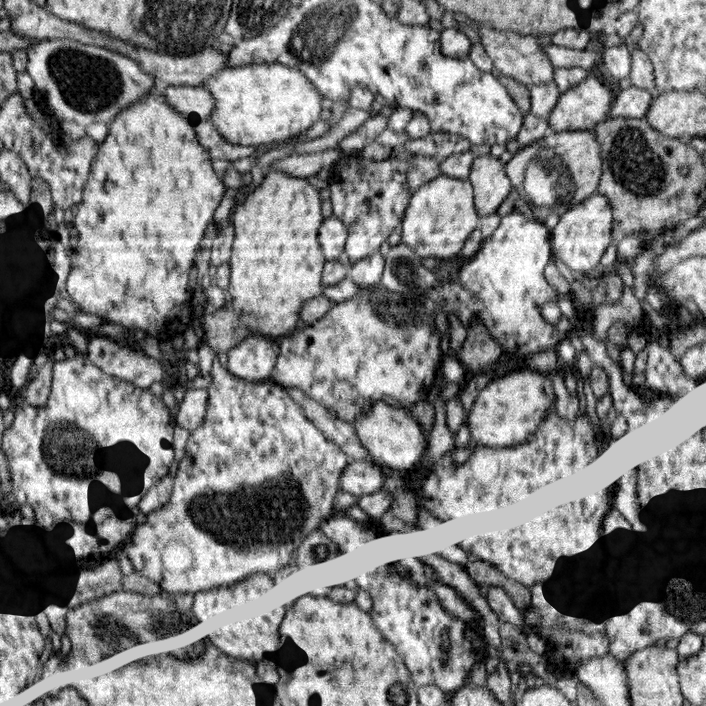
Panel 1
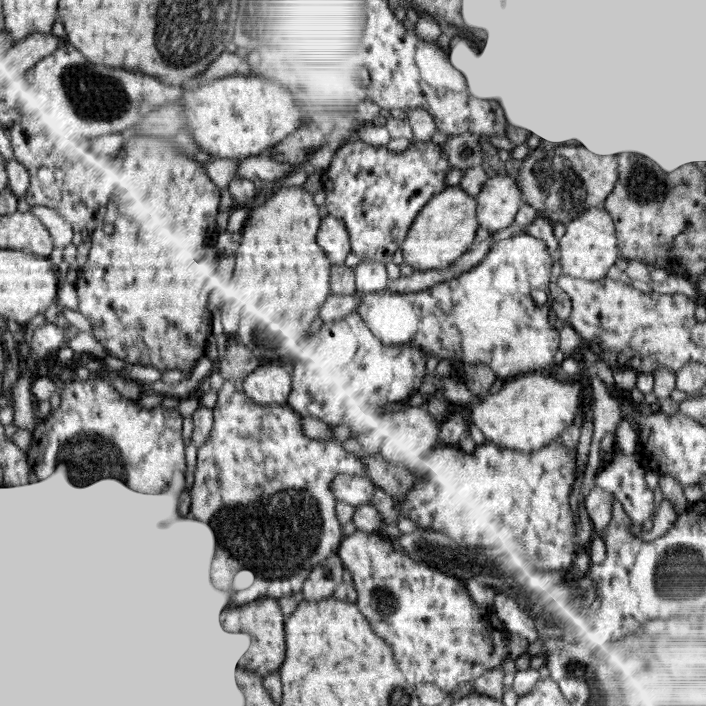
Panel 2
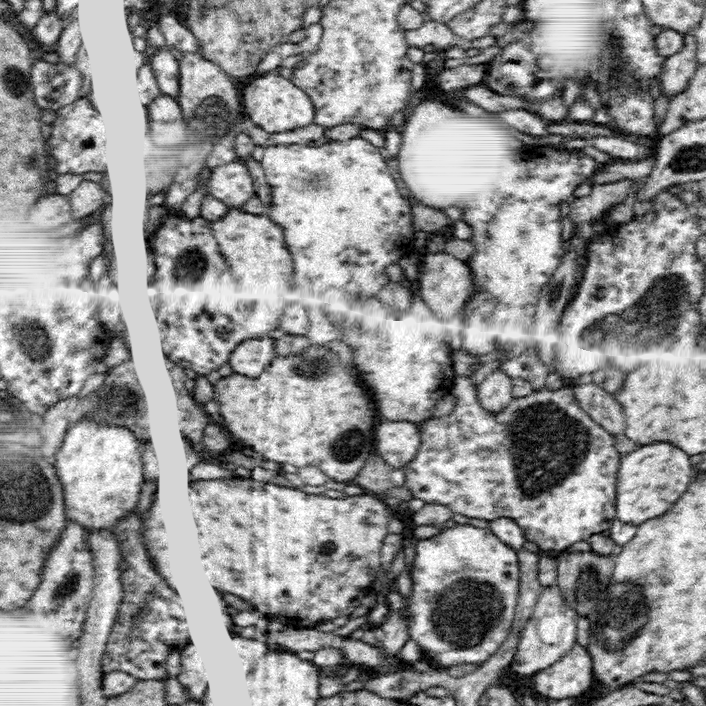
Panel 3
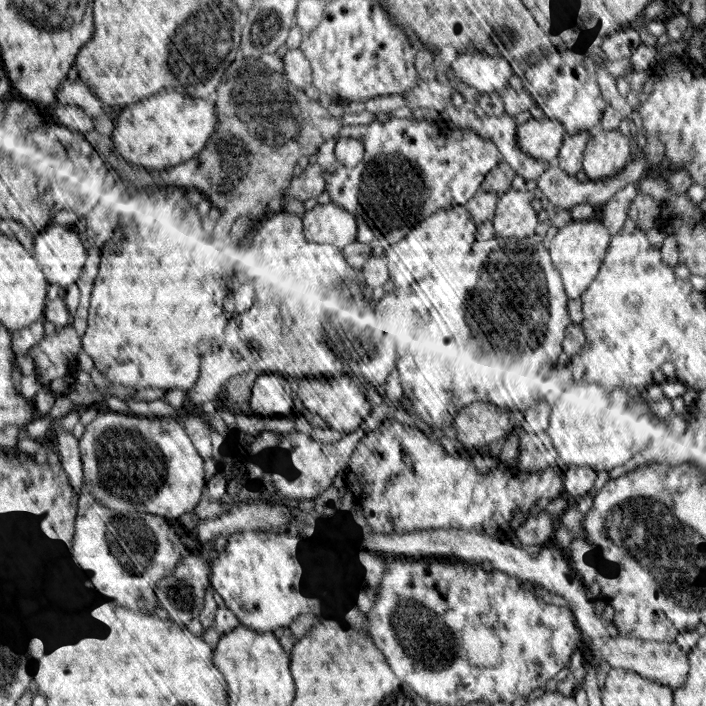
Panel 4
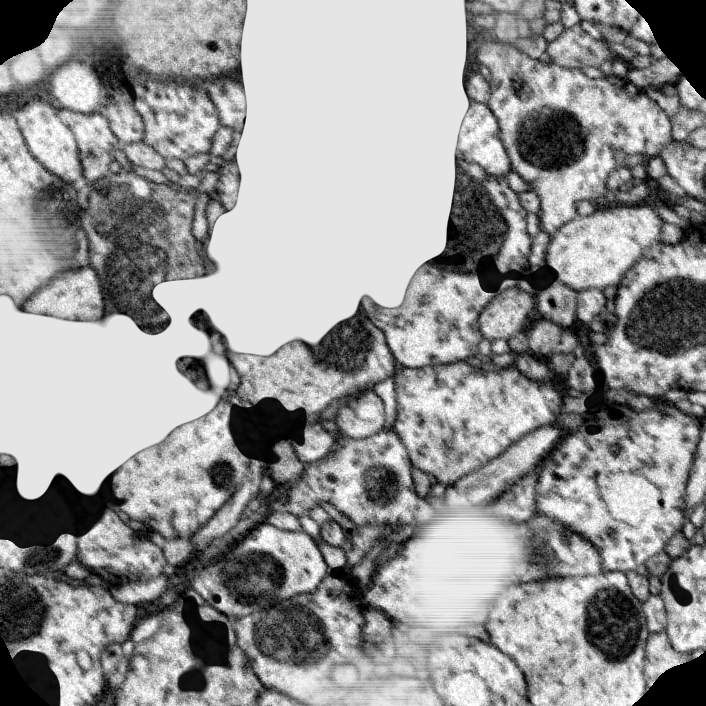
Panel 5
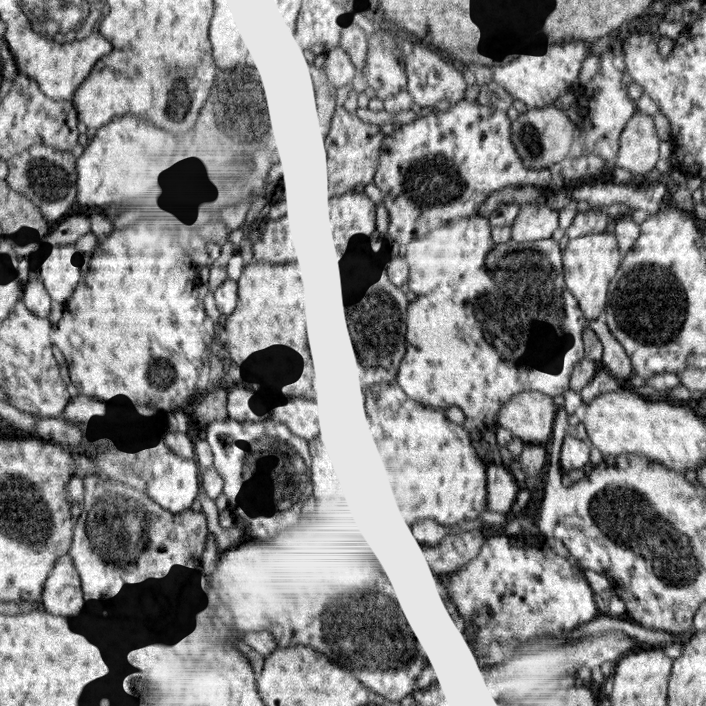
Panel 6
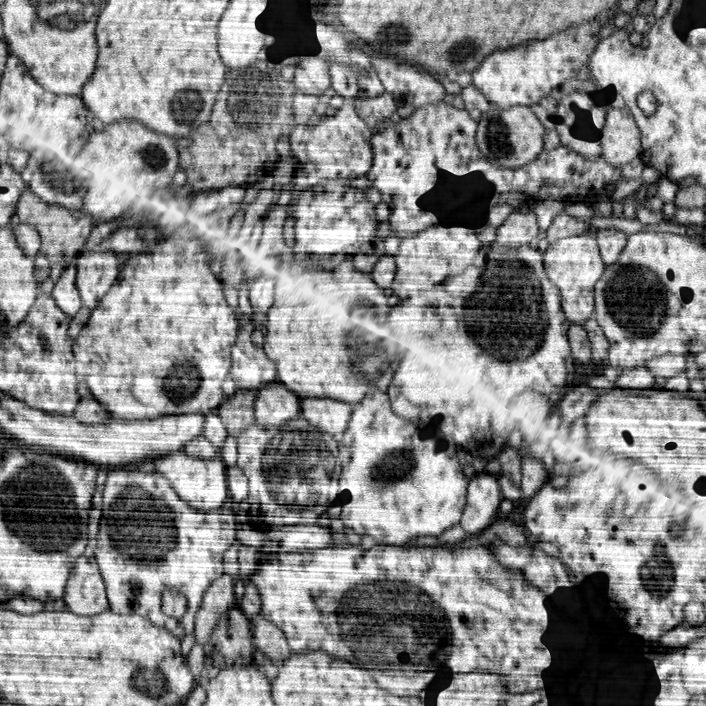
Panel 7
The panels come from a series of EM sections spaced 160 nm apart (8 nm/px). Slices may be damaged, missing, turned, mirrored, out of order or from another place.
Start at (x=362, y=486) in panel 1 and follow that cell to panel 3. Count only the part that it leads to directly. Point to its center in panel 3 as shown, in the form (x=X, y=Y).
(x=495, y=392)

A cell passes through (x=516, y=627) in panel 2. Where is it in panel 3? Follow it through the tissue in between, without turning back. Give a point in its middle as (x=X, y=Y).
(x=691, y=154)

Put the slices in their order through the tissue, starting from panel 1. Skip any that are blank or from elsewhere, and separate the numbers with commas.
1, 2, 3, 4, 5, 6, 7

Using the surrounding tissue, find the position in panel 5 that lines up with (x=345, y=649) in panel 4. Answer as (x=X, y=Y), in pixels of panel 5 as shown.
(x=526, y=590)

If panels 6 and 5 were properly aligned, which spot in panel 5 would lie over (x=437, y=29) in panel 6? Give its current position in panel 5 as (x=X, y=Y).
(x=202, y=66)

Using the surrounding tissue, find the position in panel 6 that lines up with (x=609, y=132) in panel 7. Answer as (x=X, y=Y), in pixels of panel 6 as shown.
(x=634, y=130)

